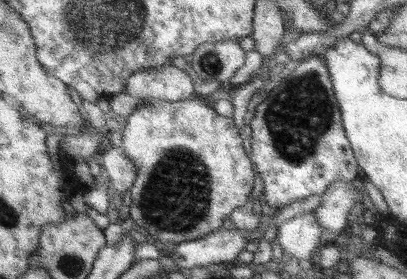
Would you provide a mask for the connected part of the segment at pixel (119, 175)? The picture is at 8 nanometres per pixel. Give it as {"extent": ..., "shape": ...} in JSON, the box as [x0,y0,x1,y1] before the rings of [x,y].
{"extent":[102,146,137,197],"shape":[[[108,146],[102,150],[102,167],[110,179],[110,186],[118,195],[125,197],[126,190],[132,188],[137,178],[135,163],[121,148]]]}

